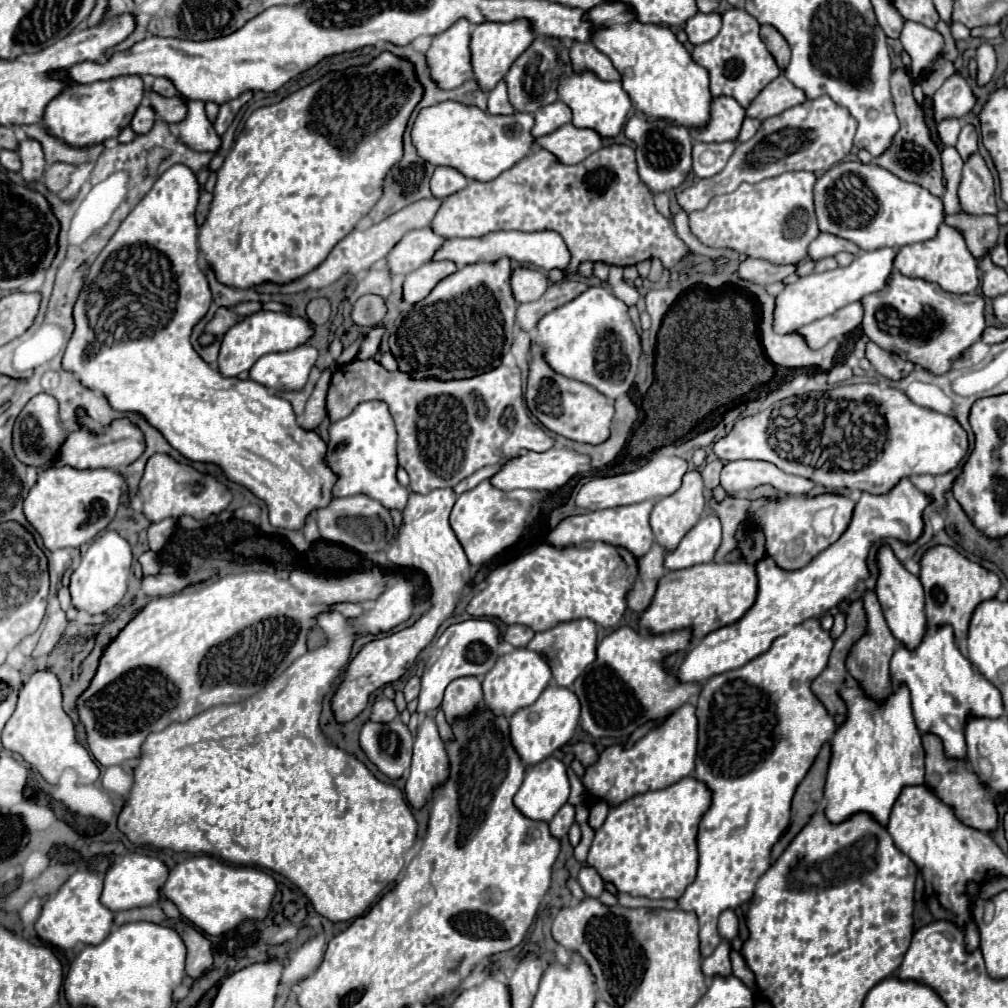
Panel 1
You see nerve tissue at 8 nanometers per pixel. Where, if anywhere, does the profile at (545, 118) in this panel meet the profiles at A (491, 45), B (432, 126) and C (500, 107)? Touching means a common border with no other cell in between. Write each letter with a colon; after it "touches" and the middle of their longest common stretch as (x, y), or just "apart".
A: apart
B: touches (533, 126)
C: apart

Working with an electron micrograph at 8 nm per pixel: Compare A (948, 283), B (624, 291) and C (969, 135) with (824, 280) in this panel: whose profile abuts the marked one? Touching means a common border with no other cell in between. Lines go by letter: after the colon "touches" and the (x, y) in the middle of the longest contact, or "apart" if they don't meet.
A: touches (894, 258)
B: apart
C: apart

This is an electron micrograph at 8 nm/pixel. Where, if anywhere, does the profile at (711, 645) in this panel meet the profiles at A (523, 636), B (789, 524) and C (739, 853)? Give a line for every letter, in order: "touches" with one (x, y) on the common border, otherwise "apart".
A: apart
B: touches (804, 564)
C: touches (762, 652)

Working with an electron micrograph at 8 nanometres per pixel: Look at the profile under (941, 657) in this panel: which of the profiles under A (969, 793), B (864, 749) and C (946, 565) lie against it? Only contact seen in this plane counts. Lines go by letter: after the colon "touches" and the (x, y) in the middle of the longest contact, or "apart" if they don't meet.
A: touches (942, 747)
B: touches (911, 706)
C: touches (950, 627)

